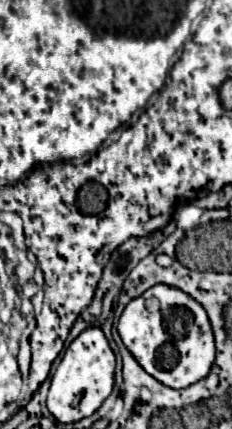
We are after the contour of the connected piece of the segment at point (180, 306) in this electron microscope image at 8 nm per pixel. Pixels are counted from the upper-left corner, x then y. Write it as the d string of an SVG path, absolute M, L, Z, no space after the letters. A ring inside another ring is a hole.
M166 284L152 286L124 308L118 334L134 360L168 388L192 386L206 378L214 362L214 334L204 308L182 290ZM150 298L156 298L158 306L150 306Z

